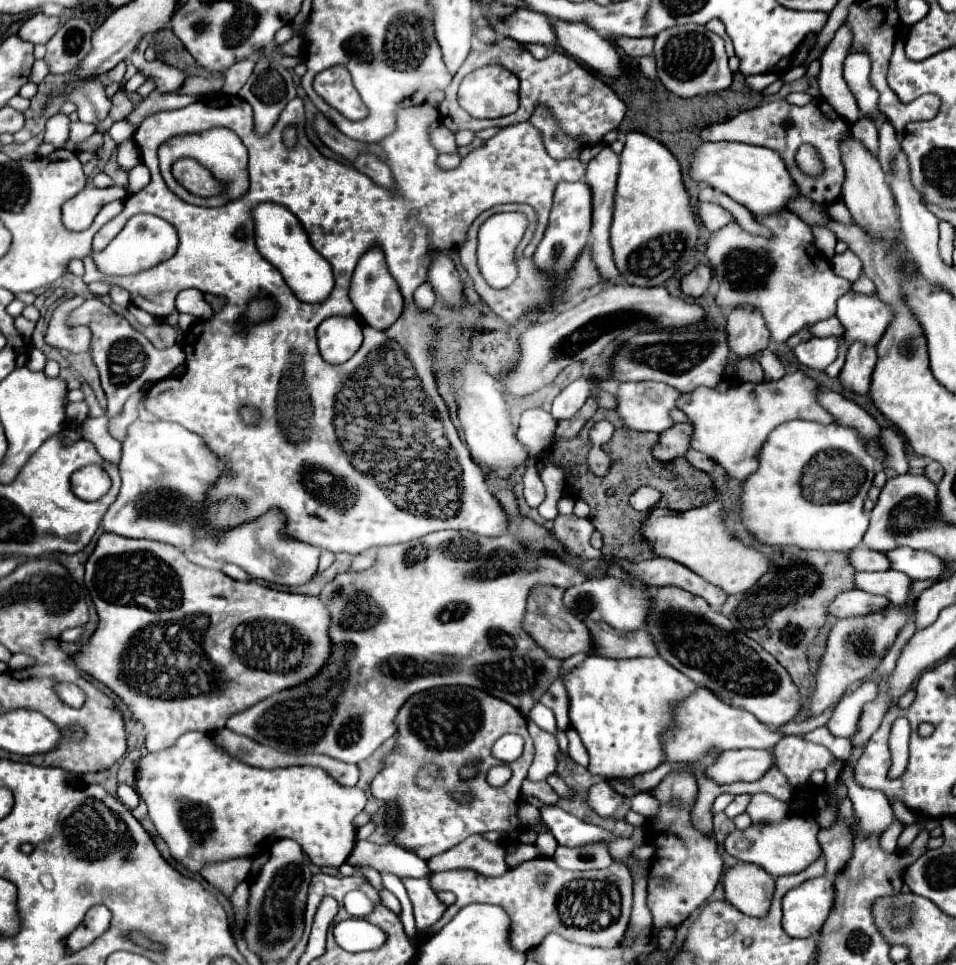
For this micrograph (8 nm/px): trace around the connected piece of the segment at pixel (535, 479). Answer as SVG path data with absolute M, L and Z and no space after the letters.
M537 457L527 459L527 471L523 477L523 485L525 485L523 495L529 507L539 507L539 503L545 499L545 487L539 479L539 473L535 471L535 463L537 463Z

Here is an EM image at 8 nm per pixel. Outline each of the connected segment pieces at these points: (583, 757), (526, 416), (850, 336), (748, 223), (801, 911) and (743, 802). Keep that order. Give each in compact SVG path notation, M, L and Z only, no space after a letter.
M569 729L567 735L571 737L571 739L569 739L569 755L571 755L571 759L577 761L579 765L587 767L587 765L589 765L589 753L585 751L585 747L583 747L579 735L577 735L573 729Z
M527 409L521 415L521 443L529 455L541 455L553 443L557 421L543 409Z
M849 291L837 301L837 319L845 327L843 339L847 347L851 343L867 343L869 347L877 345L893 317L895 311L891 311L877 293L863 295Z
M717 193L713 201L719 203L723 209L731 211L731 215L735 215L735 221L737 221L745 231L749 231L749 233L759 233L759 235L769 237L769 229L765 229L763 225L759 225L759 223L753 219L753 213L751 213L747 207L743 207L741 203L729 199L729 197L723 195L723 193Z
M829 875L807 879L783 897L783 929L791 937L813 937L833 907L833 879Z
M737 795L737 797L735 797L735 801L725 809L725 815L727 815L727 817L731 817L731 819L733 819L735 815L741 815L741 813L747 809L749 799L751 799L749 795Z

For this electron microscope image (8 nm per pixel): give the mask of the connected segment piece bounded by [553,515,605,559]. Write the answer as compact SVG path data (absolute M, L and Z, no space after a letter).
M557 515L557 519L553 521L553 533L563 545L567 545L567 549L575 551L581 557L605 559L601 551L591 547L590 537L594 531L589 519L579 519L575 515Z

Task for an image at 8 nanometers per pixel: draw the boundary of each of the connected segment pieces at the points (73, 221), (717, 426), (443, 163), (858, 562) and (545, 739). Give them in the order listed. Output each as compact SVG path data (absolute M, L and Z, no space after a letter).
M85 187L81 193L77 193L73 199L69 199L63 205L63 225L69 231L83 231L87 229L99 209L105 203L117 201L127 197L125 187L107 187L107 189L97 189L97 187Z
M795 371L787 373L779 381L763 381L749 383L737 377L727 377L719 387L697 387L697 391L683 393L679 397L677 409L681 409L691 425L691 447L705 453L711 461L725 469L731 479L747 479L759 465L757 453L767 435L785 421L791 419L807 419L829 425L833 421L831 415L815 401L815 387L819 387L805 373Z
M447 153L447 155L439 155L437 163L439 163L439 167L443 167L443 169L453 169L453 167L457 167L457 165L461 163L461 155L459 155L459 153Z
M857 547L857 549L849 551L847 557L855 571L887 571L889 569L887 557L879 551L871 551L867 547Z
M529 721L529 733L531 739L535 743L535 759L533 765L529 769L529 781L543 781L549 773L553 773L557 769L557 741L553 735L541 731L535 723Z

